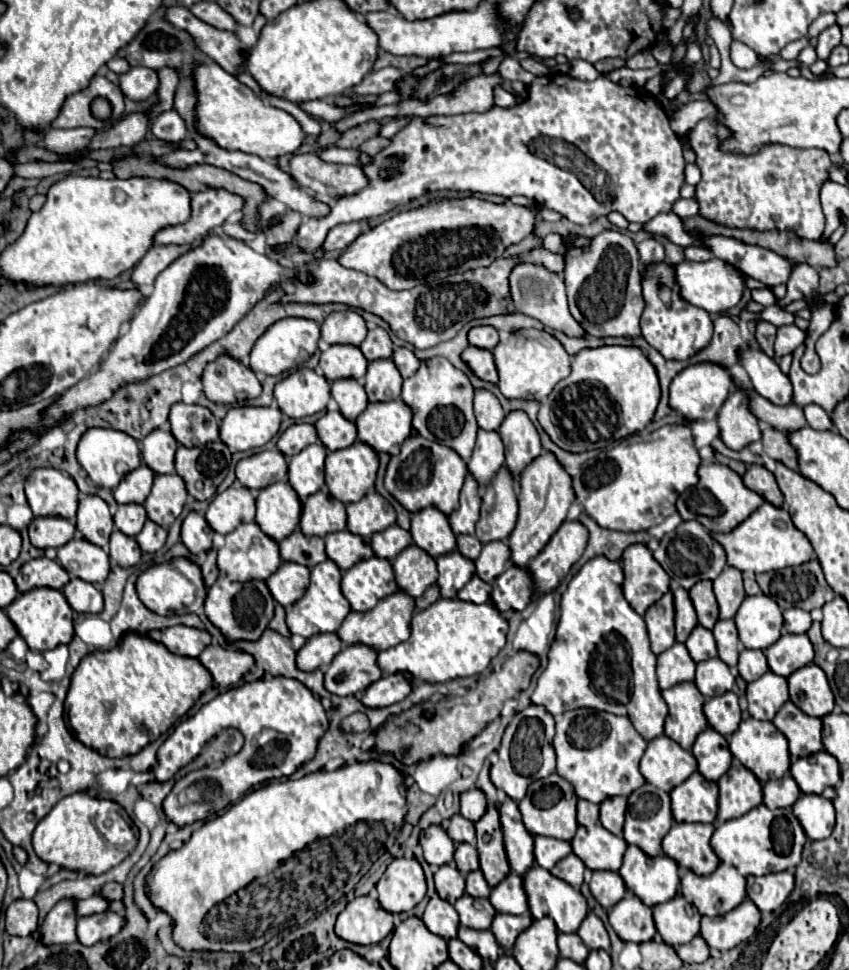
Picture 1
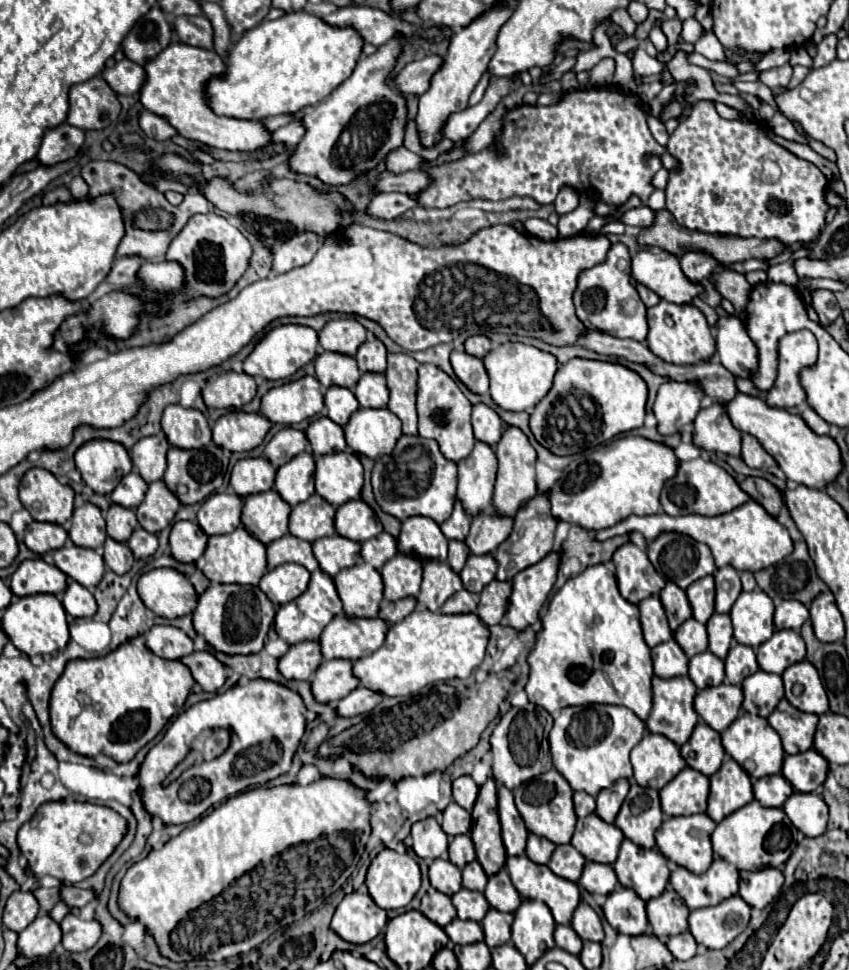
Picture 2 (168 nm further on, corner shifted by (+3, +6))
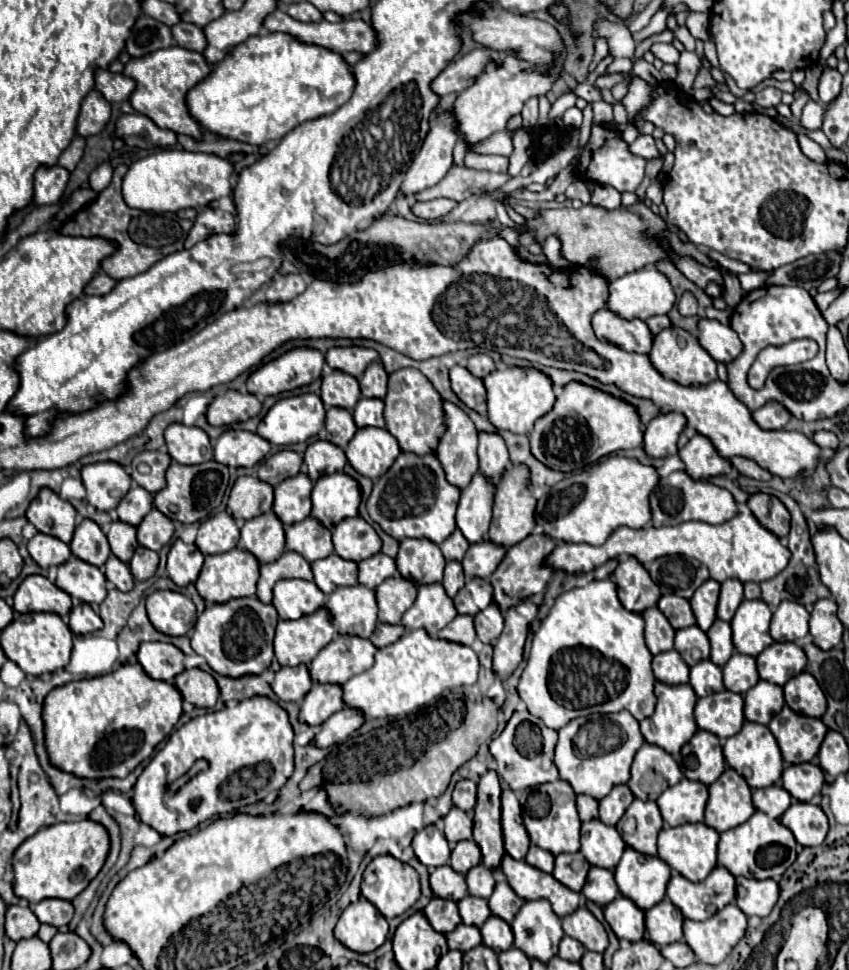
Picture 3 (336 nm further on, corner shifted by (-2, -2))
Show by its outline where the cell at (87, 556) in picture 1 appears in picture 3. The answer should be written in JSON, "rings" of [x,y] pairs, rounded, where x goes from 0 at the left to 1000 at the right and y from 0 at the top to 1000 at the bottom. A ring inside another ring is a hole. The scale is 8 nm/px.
{"rings":[[[82,573],[78,581],[68,584],[66,604],[101,623],[118,623],[125,616],[125,596],[120,588],[87,573]]]}

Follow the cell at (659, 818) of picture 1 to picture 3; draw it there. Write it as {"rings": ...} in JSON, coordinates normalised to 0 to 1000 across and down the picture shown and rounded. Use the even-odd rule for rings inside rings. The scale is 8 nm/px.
{"rings":[[[749,823],[728,845],[726,856],[742,874],[751,876],[754,880],[770,882],[773,864],[780,856],[780,841],[773,827],[759,827]]]}

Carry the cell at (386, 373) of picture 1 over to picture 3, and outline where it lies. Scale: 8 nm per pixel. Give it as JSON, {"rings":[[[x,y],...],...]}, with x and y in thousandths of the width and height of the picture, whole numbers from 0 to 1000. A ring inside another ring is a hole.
{"rings":[[[424,410],[424,414],[419,416],[419,421],[415,425],[417,425],[415,431],[417,431],[417,435],[419,435],[422,441],[433,441],[433,439],[452,441],[452,431],[450,431],[452,414],[450,412]]]}

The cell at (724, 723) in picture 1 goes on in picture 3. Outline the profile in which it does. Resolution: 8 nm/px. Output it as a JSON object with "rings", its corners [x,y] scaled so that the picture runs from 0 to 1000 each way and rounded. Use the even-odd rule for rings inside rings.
{"rings":[[[850,711],[820,724],[820,746],[846,761],[860,761],[872,755],[876,746],[876,722],[872,715]]]}

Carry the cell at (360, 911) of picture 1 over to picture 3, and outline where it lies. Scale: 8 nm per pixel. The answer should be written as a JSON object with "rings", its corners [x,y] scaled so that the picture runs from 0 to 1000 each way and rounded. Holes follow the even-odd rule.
{"rings":[[[425,924],[422,930],[412,932],[412,934],[403,940],[403,944],[400,944],[400,948],[398,948],[396,957],[393,957],[393,965],[396,965],[408,977],[412,977],[412,979],[417,979],[417,981],[438,981],[438,979],[443,979],[445,975],[450,975],[450,973],[455,971],[457,951],[455,951],[455,946],[452,946],[431,926]]]}

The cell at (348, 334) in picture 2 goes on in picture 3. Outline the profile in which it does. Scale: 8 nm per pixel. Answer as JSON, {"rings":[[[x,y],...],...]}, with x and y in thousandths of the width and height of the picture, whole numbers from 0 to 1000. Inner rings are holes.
{"rings":[[[389,359],[384,363],[384,373],[391,381],[400,381],[417,390],[424,390],[433,375],[445,373],[445,363],[438,359]]]}

